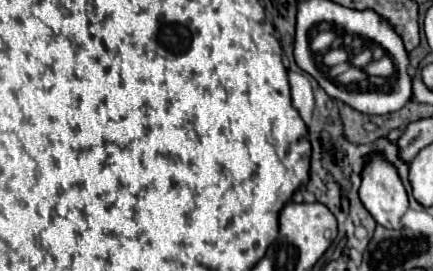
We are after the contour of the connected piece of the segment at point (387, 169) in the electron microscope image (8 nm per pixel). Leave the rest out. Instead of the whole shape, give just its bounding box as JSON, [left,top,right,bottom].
[359,156,409,230]

